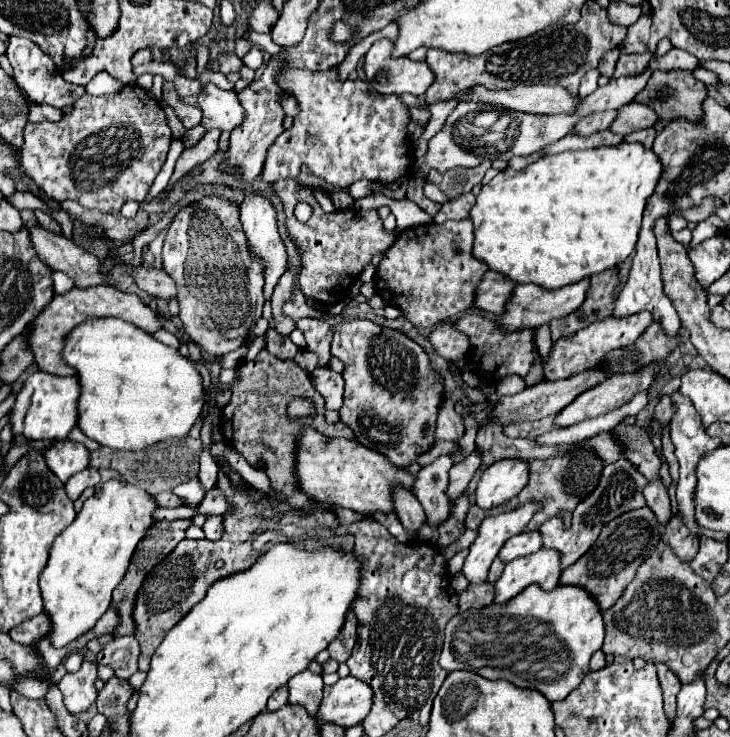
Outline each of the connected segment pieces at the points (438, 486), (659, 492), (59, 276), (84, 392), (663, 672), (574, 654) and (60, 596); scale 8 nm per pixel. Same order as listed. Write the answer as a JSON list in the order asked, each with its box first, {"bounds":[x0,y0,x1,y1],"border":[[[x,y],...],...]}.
[{"bounds":[410,456,452,526],"border":[[[438,456],[432,464],[424,466],[410,488],[410,492],[418,498],[422,504],[428,520],[432,526],[438,526],[438,522],[446,520],[450,500],[446,498],[446,486],[448,486],[448,470],[452,468],[450,456]]]},{"bounds":[644,480,672,522],"border":[[[650,480],[644,486],[644,498],[646,498],[646,506],[656,512],[656,518],[660,522],[668,522],[672,516],[672,506],[670,506],[670,498],[666,488],[662,486],[660,480]]]},{"bounds":[54,272,74,294],"border":[[[56,272],[56,274],[54,274],[54,290],[56,290],[58,294],[68,292],[68,290],[72,290],[72,288],[74,288],[74,280],[72,280],[70,276],[66,276],[64,272]]]},{"bounds":[62,318,202,450],"border":[[[94,318],[94,320],[86,320],[82,324],[78,324],[76,328],[72,328],[72,332],[66,336],[64,340],[64,348],[62,348],[62,360],[72,366],[76,370],[78,382],[80,382],[80,396],[78,396],[78,428],[92,440],[96,440],[100,446],[108,446],[112,450],[142,450],[146,446],[152,446],[156,442],[168,440],[168,438],[180,438],[186,436],[186,432],[190,432],[194,420],[202,414],[202,378],[196,372],[196,368],[192,366],[192,362],[188,362],[176,348],[170,348],[162,342],[158,342],[152,334],[124,322],[124,320],[116,320],[116,318]]]},{"bounds":[656,664,682,720],"border":[[[656,664],[656,668],[658,668],[662,692],[664,692],[664,710],[666,710],[668,718],[672,720],[672,716],[676,714],[676,694],[680,692],[682,682],[674,676],[674,672],[666,664]]]},{"bounds":[440,584,602,702],"border":[[[532,584],[508,604],[472,608],[452,618],[446,628],[440,666],[448,672],[468,670],[488,680],[508,680],[558,702],[588,674],[590,658],[602,648],[602,642],[602,612],[582,588],[556,586],[552,592],[540,592]]]},{"bounds":[40,480,156,648],"border":[[[110,480],[98,486],[84,502],[76,520],[54,540],[48,564],[40,574],[44,612],[52,624],[46,636],[54,648],[64,648],[92,630],[108,610],[112,590],[122,582],[136,544],[154,522],[152,512],[156,508],[154,500],[146,492],[140,492],[140,488]]]}]

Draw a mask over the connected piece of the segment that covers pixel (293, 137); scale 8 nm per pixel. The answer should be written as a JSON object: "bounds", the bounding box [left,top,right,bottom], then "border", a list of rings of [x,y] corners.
{"bounds":[262,66,414,188],"border":[[[284,66],[278,74],[280,88],[294,96],[300,112],[294,118],[294,124],[290,130],[284,130],[268,148],[262,180],[264,182],[276,182],[280,178],[298,178],[300,166],[306,164],[314,176],[324,178],[328,184],[338,188],[350,188],[354,182],[366,178],[370,182],[378,180],[382,184],[392,184],[400,180],[402,176],[412,172],[414,156],[412,156],[412,144],[408,140],[408,124],[410,124],[410,110],[398,96],[382,96],[374,98],[370,96],[368,82],[364,80],[340,80],[336,70],[326,72],[308,72]]]}

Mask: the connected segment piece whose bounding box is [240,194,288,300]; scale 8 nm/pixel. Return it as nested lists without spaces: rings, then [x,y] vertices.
[[[252,194],[244,200],[244,204],[240,206],[240,222],[242,222],[242,230],[246,234],[248,240],[248,250],[252,252],[252,256],[260,258],[264,264],[264,298],[270,300],[274,286],[278,284],[280,276],[286,272],[286,250],[284,244],[278,236],[278,228],[276,228],[276,210],[272,208],[272,204],[262,198],[260,194]]]

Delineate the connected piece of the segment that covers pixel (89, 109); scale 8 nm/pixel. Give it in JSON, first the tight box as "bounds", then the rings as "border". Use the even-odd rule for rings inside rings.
{"bounds":[20,84,172,214],"border":[[[128,84],[118,94],[84,94],[70,108],[62,110],[62,120],[58,122],[28,122],[24,128],[24,144],[20,148],[20,164],[24,168],[24,174],[50,200],[76,200],[84,208],[98,208],[102,212],[118,214],[124,202],[144,200],[156,174],[166,162],[170,142],[172,132],[166,124],[166,114],[162,106],[150,96],[150,92],[144,92],[140,86]]]}

